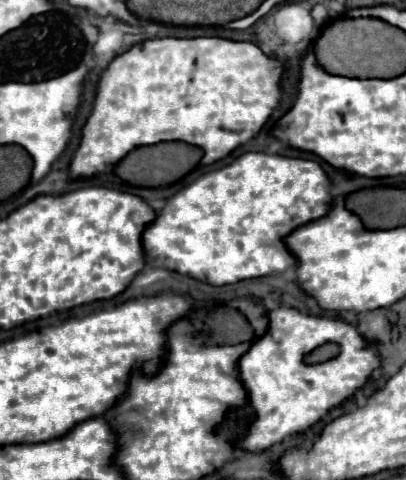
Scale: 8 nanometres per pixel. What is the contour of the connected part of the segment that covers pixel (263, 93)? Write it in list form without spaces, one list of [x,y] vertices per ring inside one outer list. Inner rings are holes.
[[[164,37],[164,39],[148,39],[144,43],[138,43],[134,45],[130,51],[126,51],[124,55],[116,57],[108,69],[104,71],[100,83],[98,83],[98,93],[96,93],[96,101],[94,101],[94,111],[92,115],[88,117],[84,129],[82,129],[82,141],[80,141],[80,147],[72,159],[72,165],[70,165],[70,175],[72,177],[94,177],[94,175],[102,175],[102,173],[110,173],[116,163],[120,159],[124,159],[134,147],[140,147],[140,145],[154,145],[154,143],[160,143],[160,141],[184,141],[184,143],[190,143],[190,145],[196,145],[196,147],[202,147],[204,149],[204,159],[202,163],[204,165],[212,165],[220,159],[224,159],[226,155],[230,155],[238,145],[250,141],[252,137],[258,135],[258,131],[264,127],[264,123],[270,119],[272,111],[278,107],[278,101],[282,97],[282,89],[280,89],[280,83],[284,79],[284,63],[280,59],[274,59],[270,55],[266,55],[256,43],[250,43],[250,41],[230,41],[230,39],[222,39],[222,37],[196,37],[196,39],[178,39],[178,37]]]

